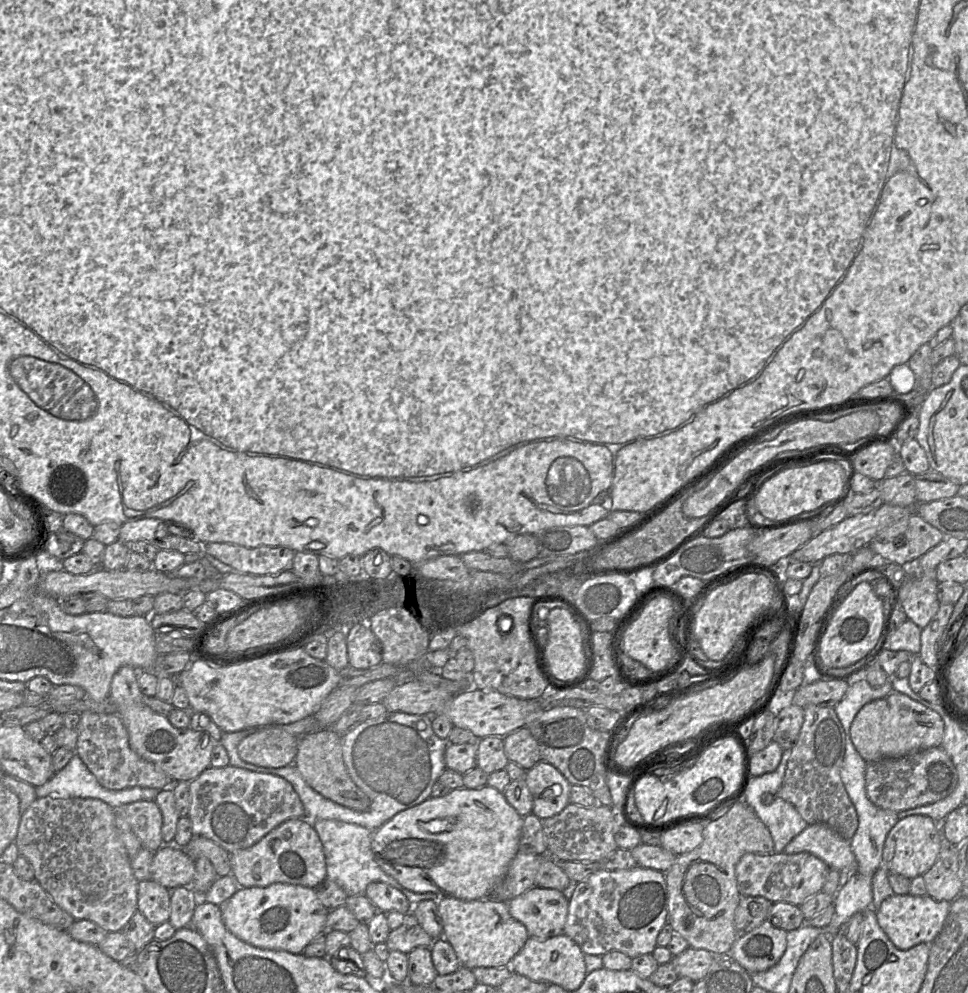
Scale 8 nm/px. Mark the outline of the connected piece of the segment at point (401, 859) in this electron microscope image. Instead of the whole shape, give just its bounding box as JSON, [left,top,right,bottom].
[372,785,523,901]

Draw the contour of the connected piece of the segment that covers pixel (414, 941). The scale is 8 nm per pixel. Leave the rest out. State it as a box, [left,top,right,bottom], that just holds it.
[386,914,434,955]

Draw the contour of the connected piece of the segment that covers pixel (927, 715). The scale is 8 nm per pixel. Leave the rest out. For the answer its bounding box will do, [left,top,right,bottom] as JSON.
[850,690,944,762]

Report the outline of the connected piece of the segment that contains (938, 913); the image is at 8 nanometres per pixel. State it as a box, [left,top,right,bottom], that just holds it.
[876,894,950,950]

